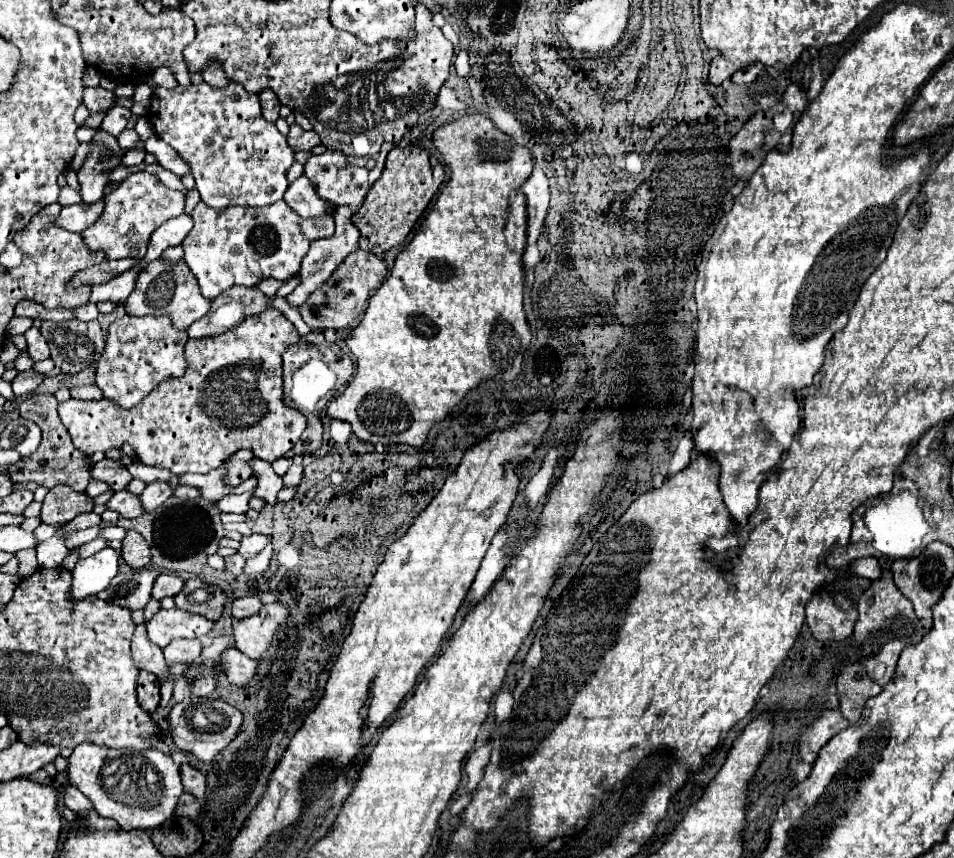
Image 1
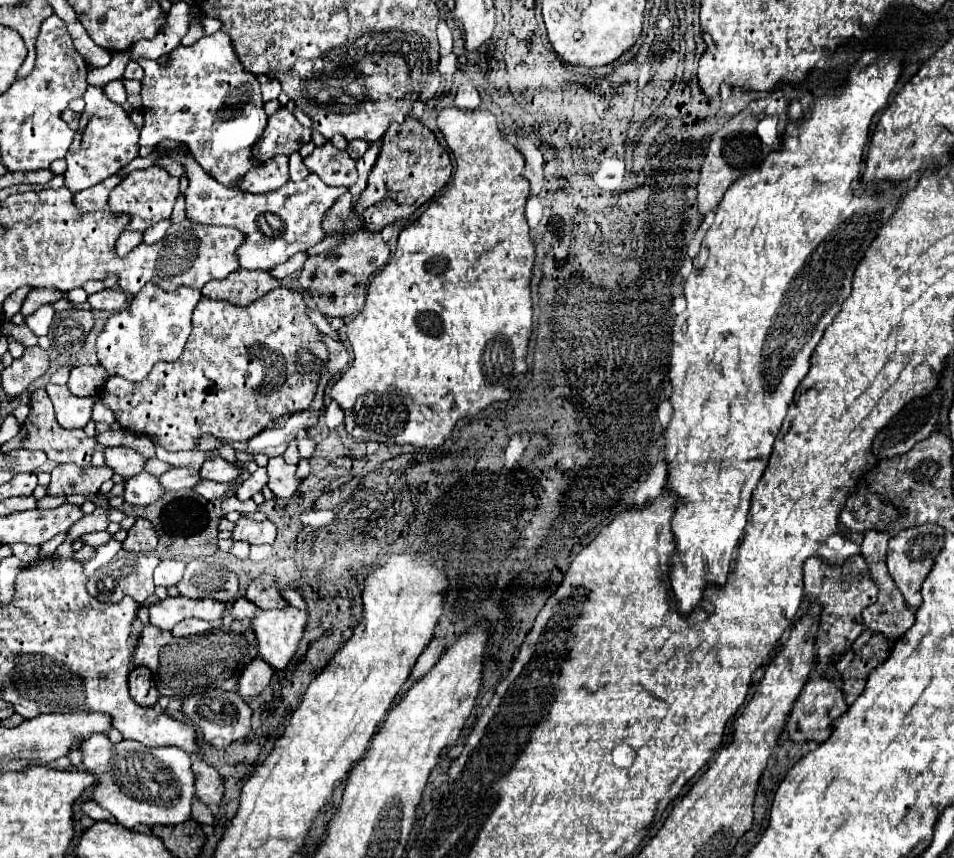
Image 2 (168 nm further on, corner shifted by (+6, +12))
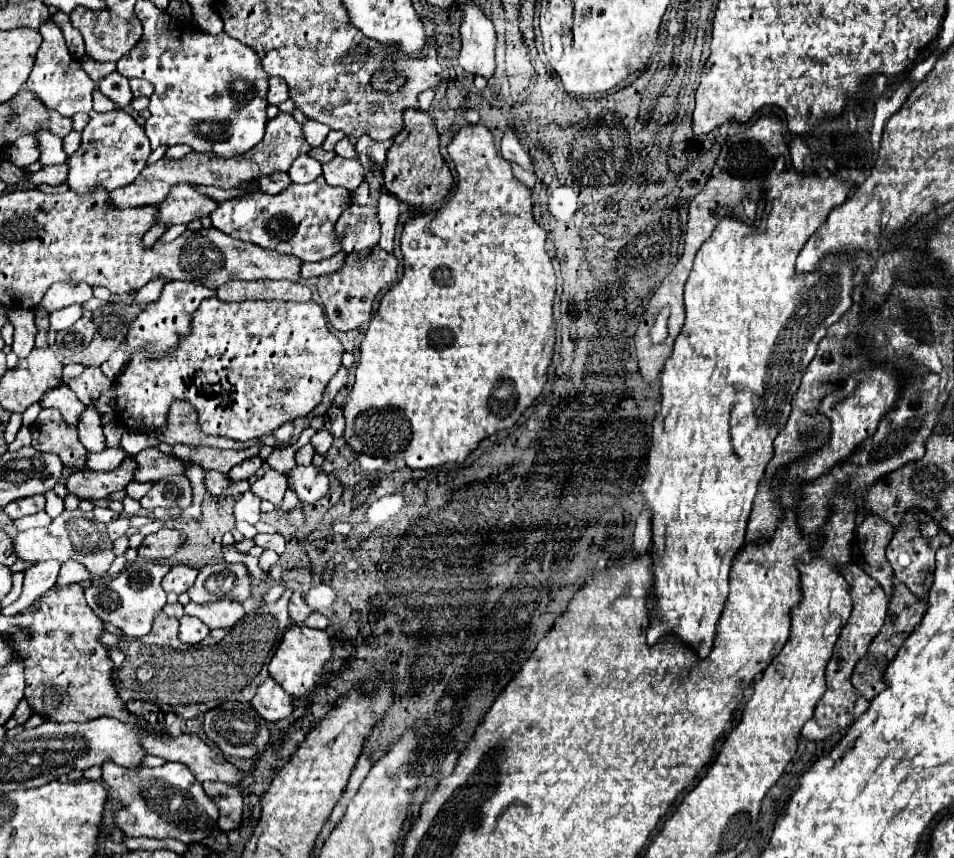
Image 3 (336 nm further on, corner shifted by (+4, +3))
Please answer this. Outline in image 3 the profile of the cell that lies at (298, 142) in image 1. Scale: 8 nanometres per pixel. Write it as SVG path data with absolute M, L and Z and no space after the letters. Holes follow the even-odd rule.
M278 113L274 119L266 123L264 139L256 147L252 147L248 153L244 153L244 157L230 157L228 161L224 161L224 157L216 157L212 153L194 153L194 151L188 153L184 159L162 157L158 159L158 163L148 165L132 185L114 189L110 199L116 209L128 209L128 207L140 207L140 205L158 205L160 201L164 201L164 197L168 197L168 191L180 183L234 189L242 183L270 175L274 171L288 171L294 159L308 151L310 151L310 145L304 139L302 125L292 117L292 113Z

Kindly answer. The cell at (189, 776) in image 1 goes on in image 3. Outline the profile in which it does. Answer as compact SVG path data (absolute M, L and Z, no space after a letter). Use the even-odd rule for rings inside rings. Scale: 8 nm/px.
M204 783L204 791L218 803L220 807L220 819L218 827L222 831L240 829L242 823L242 791L234 785L226 783Z

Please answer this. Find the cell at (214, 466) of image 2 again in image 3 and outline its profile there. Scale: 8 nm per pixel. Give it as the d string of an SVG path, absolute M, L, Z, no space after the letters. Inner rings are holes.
M256 455L256 457L250 457L250 459L246 459L244 463L232 467L232 471L230 471L228 475L234 477L234 479L250 479L262 465L264 465L264 459Z

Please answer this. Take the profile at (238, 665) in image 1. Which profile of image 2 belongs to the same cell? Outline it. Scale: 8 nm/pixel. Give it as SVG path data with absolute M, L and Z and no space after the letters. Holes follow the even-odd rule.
M254 658L246 664L246 668L242 670L242 676L238 678L238 688L240 688L240 696L242 698L252 698L258 696L266 684L272 678L272 666L266 664L262 658Z

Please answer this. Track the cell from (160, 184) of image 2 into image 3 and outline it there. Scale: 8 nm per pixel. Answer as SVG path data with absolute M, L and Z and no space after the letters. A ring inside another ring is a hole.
M176 185L172 187L170 195L158 205L158 221L166 221L168 225L176 223L192 223L200 219L202 215L212 213L216 209L216 201L198 193L196 189L188 185Z

